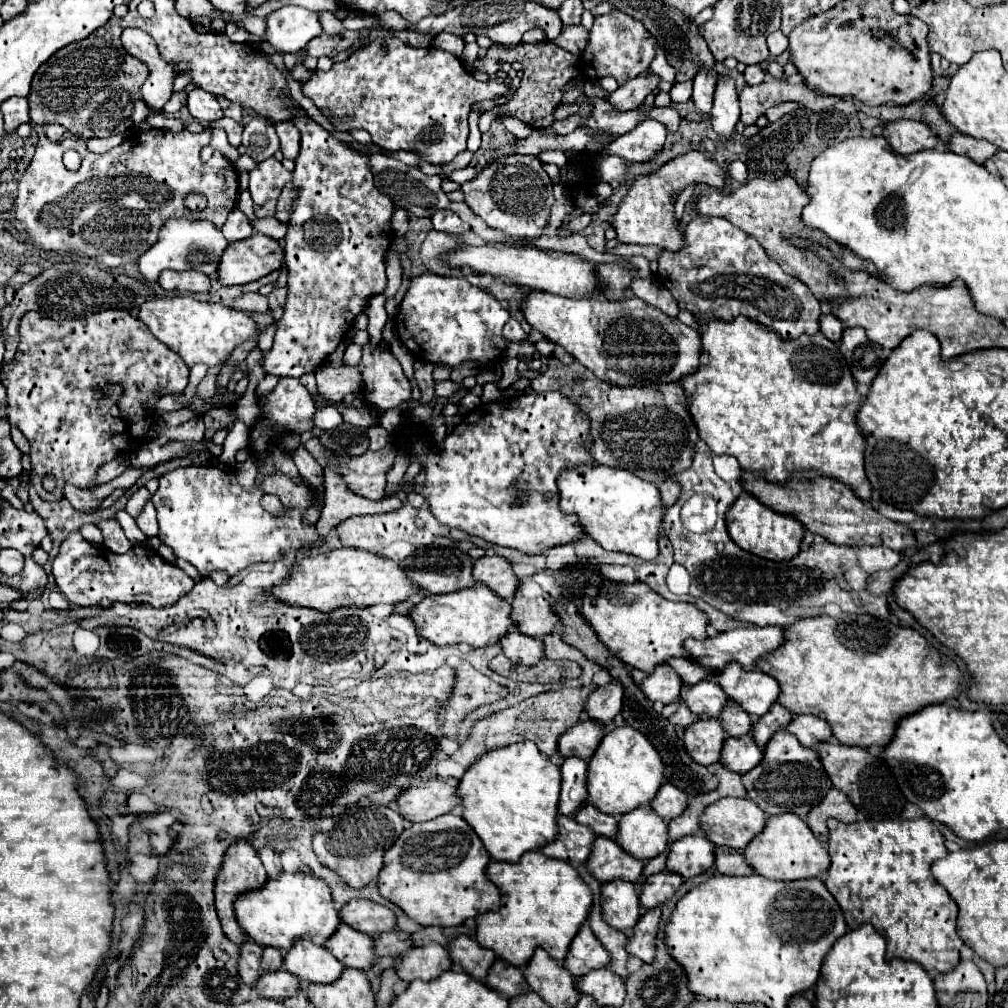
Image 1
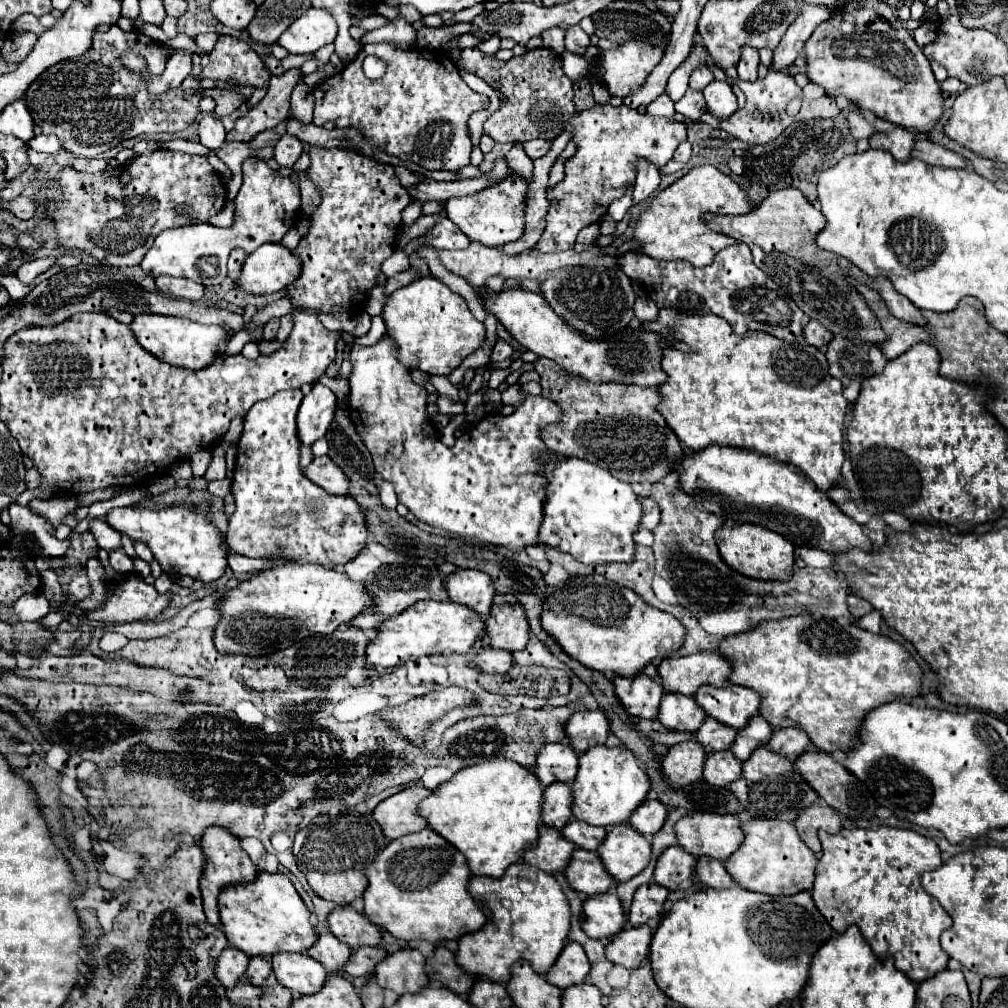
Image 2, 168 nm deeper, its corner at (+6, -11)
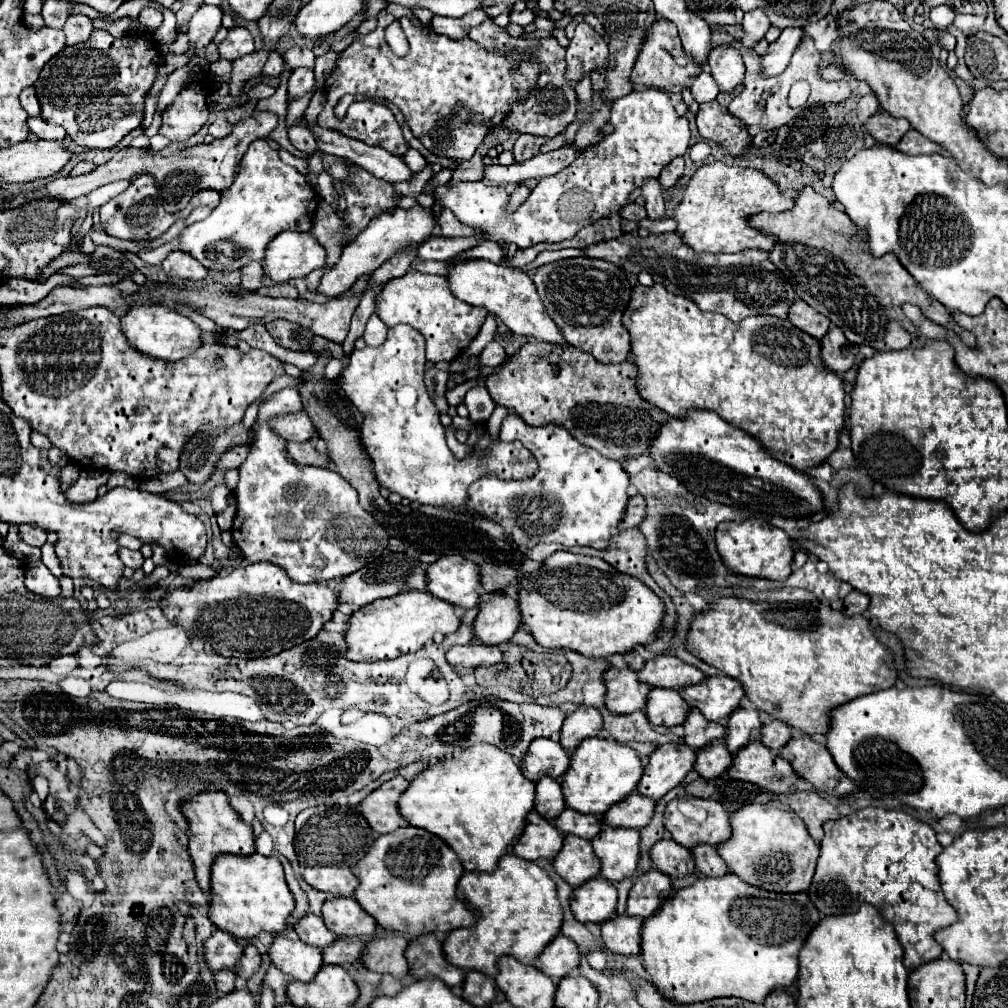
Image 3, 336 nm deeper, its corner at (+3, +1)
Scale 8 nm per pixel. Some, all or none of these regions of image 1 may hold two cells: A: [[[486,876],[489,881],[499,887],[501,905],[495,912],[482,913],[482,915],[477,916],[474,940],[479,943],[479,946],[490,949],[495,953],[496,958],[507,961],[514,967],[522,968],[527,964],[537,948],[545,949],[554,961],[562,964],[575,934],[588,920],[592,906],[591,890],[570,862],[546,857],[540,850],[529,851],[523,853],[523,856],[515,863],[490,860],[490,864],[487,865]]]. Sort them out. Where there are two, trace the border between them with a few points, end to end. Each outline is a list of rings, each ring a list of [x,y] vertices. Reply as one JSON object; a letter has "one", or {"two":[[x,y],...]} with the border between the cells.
{"A":"one"}

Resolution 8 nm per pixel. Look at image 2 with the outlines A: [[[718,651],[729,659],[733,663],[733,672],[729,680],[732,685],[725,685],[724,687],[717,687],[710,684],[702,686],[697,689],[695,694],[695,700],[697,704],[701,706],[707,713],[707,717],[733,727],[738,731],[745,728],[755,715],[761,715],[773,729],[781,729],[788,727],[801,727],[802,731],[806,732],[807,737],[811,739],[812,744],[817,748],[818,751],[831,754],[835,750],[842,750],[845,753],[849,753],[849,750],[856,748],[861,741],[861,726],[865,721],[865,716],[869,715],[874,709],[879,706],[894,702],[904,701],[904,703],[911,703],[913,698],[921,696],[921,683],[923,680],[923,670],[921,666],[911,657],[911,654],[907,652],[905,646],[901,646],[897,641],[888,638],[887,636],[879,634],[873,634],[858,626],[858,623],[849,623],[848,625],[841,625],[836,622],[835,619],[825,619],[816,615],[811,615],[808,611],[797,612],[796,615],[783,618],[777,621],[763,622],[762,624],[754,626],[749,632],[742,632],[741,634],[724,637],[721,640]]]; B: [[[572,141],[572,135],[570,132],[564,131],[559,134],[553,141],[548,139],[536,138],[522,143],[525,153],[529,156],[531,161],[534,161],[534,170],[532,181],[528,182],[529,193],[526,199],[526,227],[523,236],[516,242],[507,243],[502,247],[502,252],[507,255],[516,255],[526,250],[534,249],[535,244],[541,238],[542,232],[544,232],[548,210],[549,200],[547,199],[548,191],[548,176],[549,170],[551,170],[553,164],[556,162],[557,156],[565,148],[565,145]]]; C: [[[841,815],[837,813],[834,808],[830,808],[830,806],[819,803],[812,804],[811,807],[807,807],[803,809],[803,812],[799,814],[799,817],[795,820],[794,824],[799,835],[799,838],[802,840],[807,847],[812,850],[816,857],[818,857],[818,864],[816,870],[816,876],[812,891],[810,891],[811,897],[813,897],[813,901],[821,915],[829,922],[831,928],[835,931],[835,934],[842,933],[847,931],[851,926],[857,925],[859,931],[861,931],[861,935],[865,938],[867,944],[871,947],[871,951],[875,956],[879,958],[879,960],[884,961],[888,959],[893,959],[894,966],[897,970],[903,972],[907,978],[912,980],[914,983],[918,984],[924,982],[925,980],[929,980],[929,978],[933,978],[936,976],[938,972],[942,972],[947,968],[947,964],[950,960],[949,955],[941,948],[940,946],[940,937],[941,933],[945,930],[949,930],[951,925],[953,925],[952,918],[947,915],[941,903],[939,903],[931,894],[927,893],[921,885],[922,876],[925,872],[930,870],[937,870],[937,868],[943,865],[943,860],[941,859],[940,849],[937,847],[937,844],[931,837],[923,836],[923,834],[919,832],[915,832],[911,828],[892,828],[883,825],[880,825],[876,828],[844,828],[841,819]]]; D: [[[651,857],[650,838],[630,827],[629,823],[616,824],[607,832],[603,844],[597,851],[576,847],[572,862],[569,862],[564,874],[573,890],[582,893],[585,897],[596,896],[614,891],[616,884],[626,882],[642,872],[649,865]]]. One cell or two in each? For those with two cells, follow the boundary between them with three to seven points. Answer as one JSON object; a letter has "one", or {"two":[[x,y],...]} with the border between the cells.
{"A":{"two":[[732,684],[750,687],[758,695],[760,698],[759,713]]},"B":{"two":[[552,141],[547,153],[533,160]]},"C":{"two":[[843,828],[836,833],[821,830],[817,834],[821,846],[821,855],[818,857]]},"D":{"two":[[597,851],[596,854],[602,861],[605,869],[618,882]]}}

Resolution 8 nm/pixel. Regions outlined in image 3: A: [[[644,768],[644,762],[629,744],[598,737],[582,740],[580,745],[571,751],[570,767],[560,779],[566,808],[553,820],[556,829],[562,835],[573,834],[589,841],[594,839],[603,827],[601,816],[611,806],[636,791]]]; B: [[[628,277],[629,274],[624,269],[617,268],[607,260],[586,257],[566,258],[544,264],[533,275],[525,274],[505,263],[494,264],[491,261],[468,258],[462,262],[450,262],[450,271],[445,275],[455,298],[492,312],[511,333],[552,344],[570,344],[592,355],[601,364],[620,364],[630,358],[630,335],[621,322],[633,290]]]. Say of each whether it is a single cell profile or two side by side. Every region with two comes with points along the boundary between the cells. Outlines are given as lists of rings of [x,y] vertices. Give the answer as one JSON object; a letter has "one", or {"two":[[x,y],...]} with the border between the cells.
{"A":{"two":[[566,807],[582,813],[594,813],[600,817]]},"B":{"two":[[531,275],[530,279],[545,312],[557,326],[565,342]]}}

